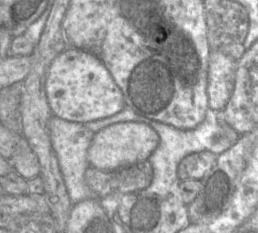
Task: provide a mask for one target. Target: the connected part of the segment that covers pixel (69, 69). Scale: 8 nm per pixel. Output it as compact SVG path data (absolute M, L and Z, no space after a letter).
M67 47L53 60L45 89L53 115L72 123L111 117L126 108L121 89L102 61L94 54L74 47Z

